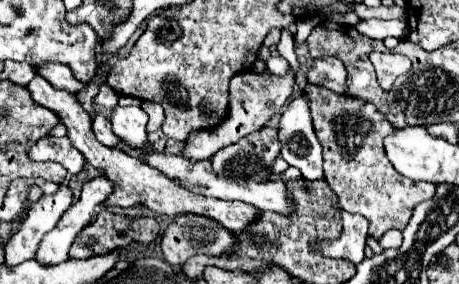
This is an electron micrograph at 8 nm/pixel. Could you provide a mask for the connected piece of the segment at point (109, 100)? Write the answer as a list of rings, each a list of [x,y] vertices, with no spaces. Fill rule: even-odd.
[[[102,84],[100,90],[98,90],[98,94],[94,96],[94,104],[104,106],[104,108],[112,108],[112,106],[116,106],[116,102],[118,102],[118,94],[110,86]]]

